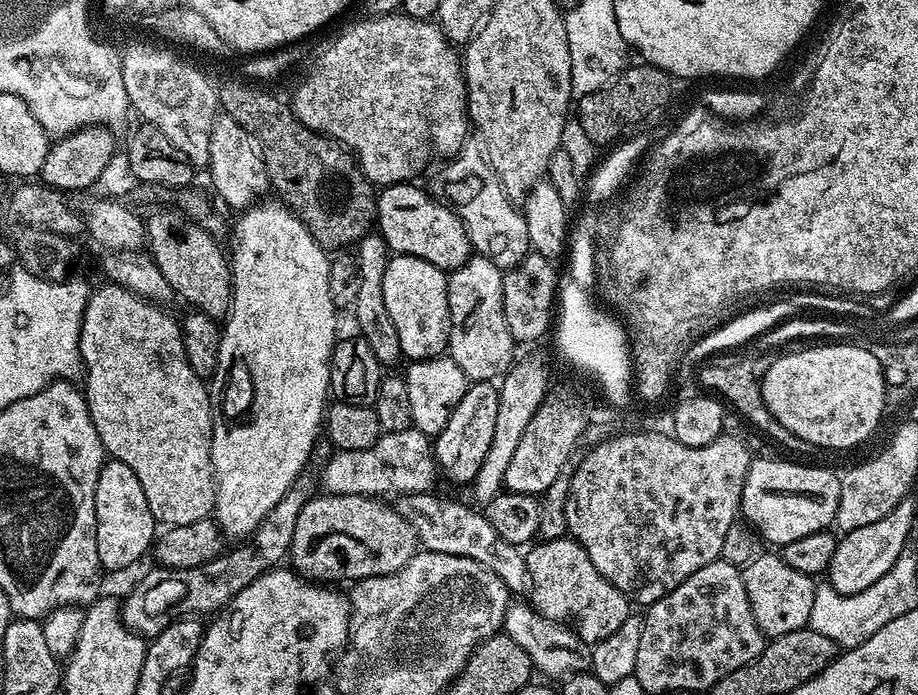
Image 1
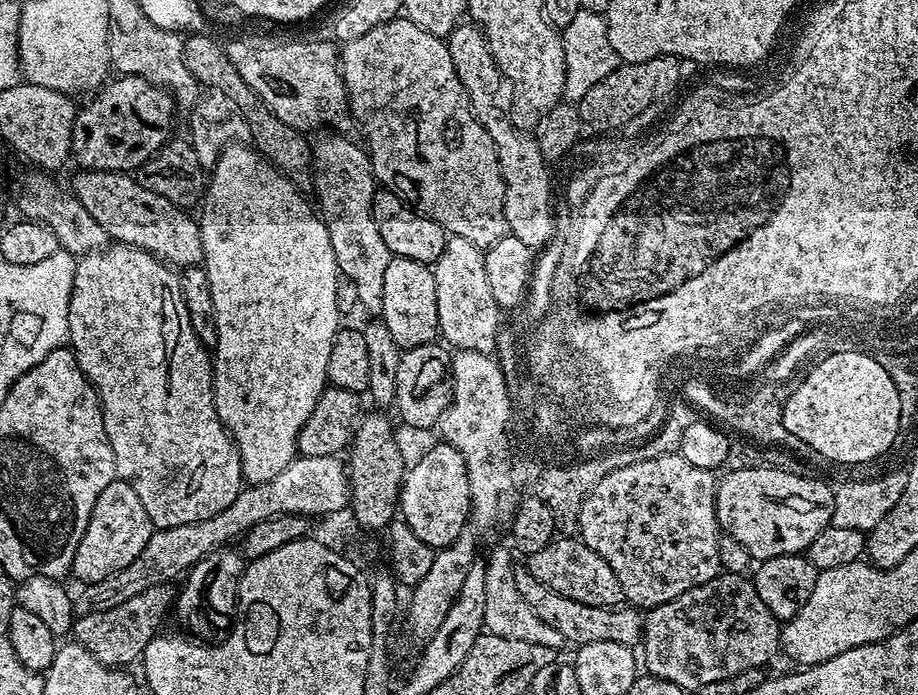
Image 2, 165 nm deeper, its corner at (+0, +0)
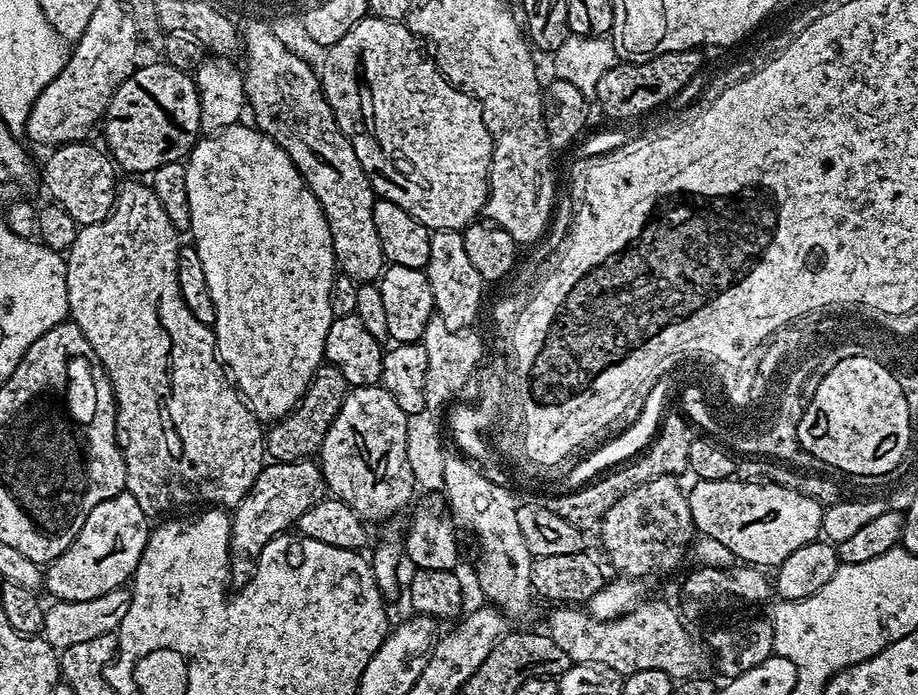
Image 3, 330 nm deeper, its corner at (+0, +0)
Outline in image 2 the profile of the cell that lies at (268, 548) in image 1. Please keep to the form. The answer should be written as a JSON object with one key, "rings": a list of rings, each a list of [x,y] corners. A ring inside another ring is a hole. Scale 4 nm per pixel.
{"rings":[[[171,583],[150,586],[142,594],[134,594],[127,602],[110,606],[110,610],[86,612],[77,615],[72,621],[71,635],[75,643],[82,645],[90,654],[94,654],[108,668],[124,668],[141,659],[144,646],[149,644],[161,631],[160,623],[164,615],[169,615],[174,604],[174,588]]]}

